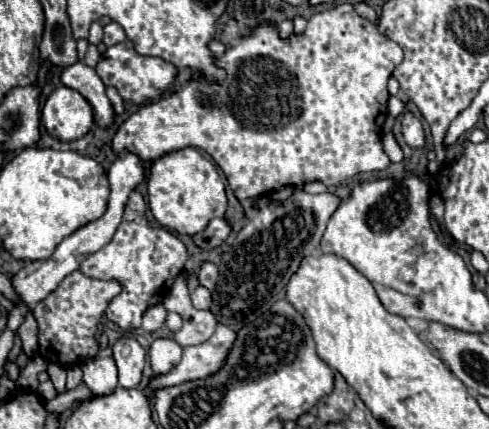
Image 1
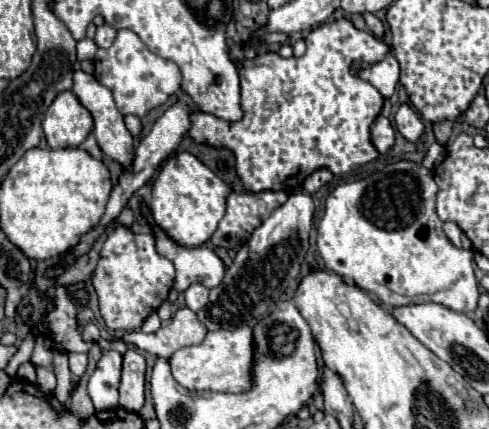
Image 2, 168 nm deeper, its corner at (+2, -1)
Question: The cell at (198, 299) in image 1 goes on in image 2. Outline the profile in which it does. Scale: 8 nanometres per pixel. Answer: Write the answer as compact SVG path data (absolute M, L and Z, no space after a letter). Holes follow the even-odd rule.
M192 284L184 294L186 294L186 306L194 312L198 312L208 304L208 288L204 288L202 284Z

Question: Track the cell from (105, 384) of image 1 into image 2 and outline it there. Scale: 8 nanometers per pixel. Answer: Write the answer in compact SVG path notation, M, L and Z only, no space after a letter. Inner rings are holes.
M108 350L96 364L94 374L88 382L88 394L96 406L96 410L116 408L118 406L118 384L120 384L120 368L122 354Z

